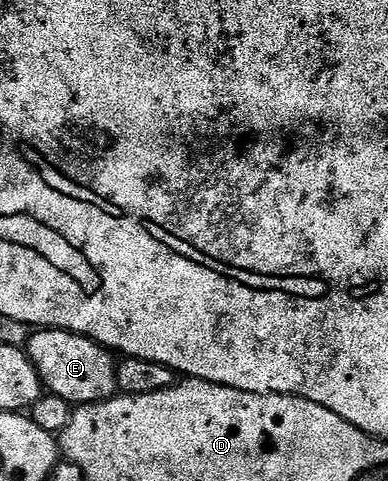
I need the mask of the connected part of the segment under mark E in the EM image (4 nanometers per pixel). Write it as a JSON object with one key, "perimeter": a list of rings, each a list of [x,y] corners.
{"perimeter":[[[37,328],[30,333],[27,353],[42,387],[48,393],[67,400],[74,407],[102,402],[118,393],[118,359],[114,351],[105,349],[87,336],[70,330]]]}

